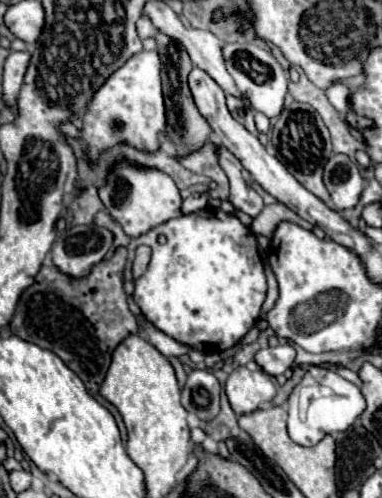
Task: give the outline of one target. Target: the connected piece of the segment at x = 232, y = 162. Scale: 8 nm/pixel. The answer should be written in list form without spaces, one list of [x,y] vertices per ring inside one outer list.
[[[218,148],[218,154],[220,154],[220,166],[224,168],[224,172],[228,174],[228,180],[230,180],[230,194],[226,200],[236,210],[242,210],[252,218],[258,216],[260,210],[264,208],[264,202],[262,202],[260,194],[252,188],[250,172],[246,172],[246,168],[242,168],[240,160],[232,152],[226,152],[226,148]]]

